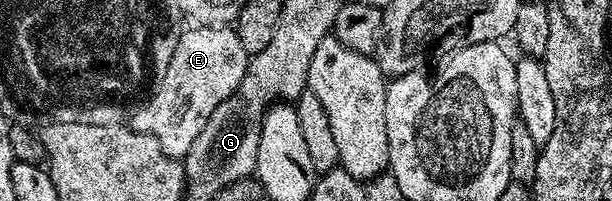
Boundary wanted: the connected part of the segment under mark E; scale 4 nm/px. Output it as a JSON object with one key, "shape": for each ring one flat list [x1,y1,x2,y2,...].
{"shape":[[190,26,186,33,178,36,176,46,172,50,172,62,168,62,161,69,163,72,157,77,156,87,149,93,148,99,139,104,129,117,129,127,144,134,152,134,152,138,160,142,160,150,164,150,164,154,184,158,188,150,192,150,192,142,196,142,208,118,212,118,212,110,216,110,220,102,224,102,238,90,246,73,247,63,248,55,244,47,240,46,240,39,233,27]]}

